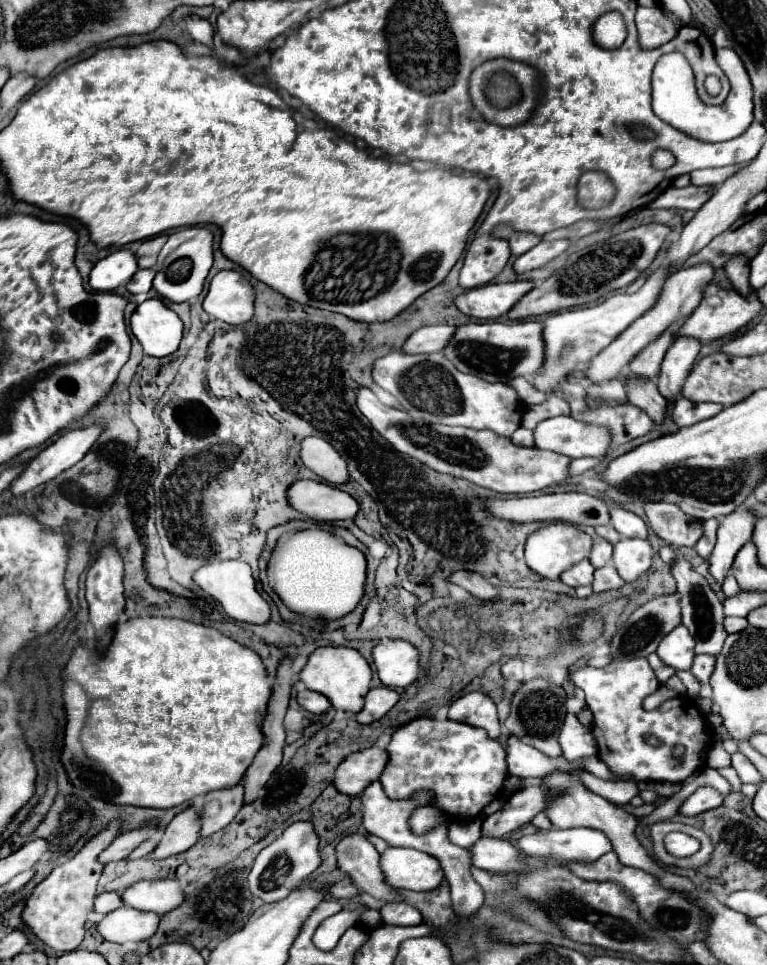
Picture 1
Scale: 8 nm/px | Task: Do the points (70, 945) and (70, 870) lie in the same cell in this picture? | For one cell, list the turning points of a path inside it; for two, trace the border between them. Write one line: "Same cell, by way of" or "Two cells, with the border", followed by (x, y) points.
Same cell, by way of (62, 902)

